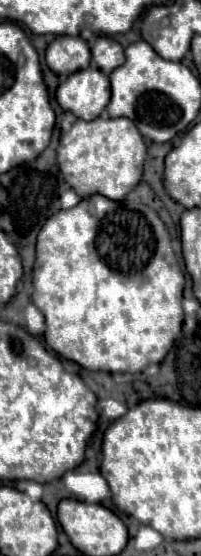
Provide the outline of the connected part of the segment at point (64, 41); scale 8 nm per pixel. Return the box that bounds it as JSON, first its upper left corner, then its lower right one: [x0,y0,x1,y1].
[45,36,91,76]

